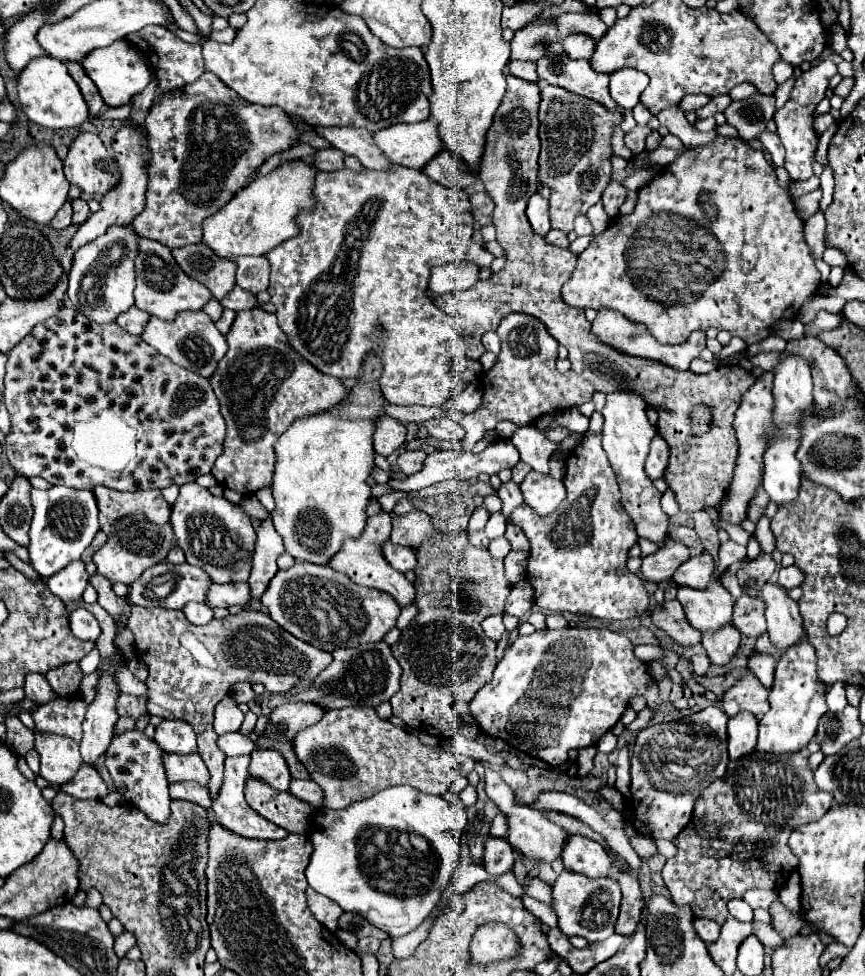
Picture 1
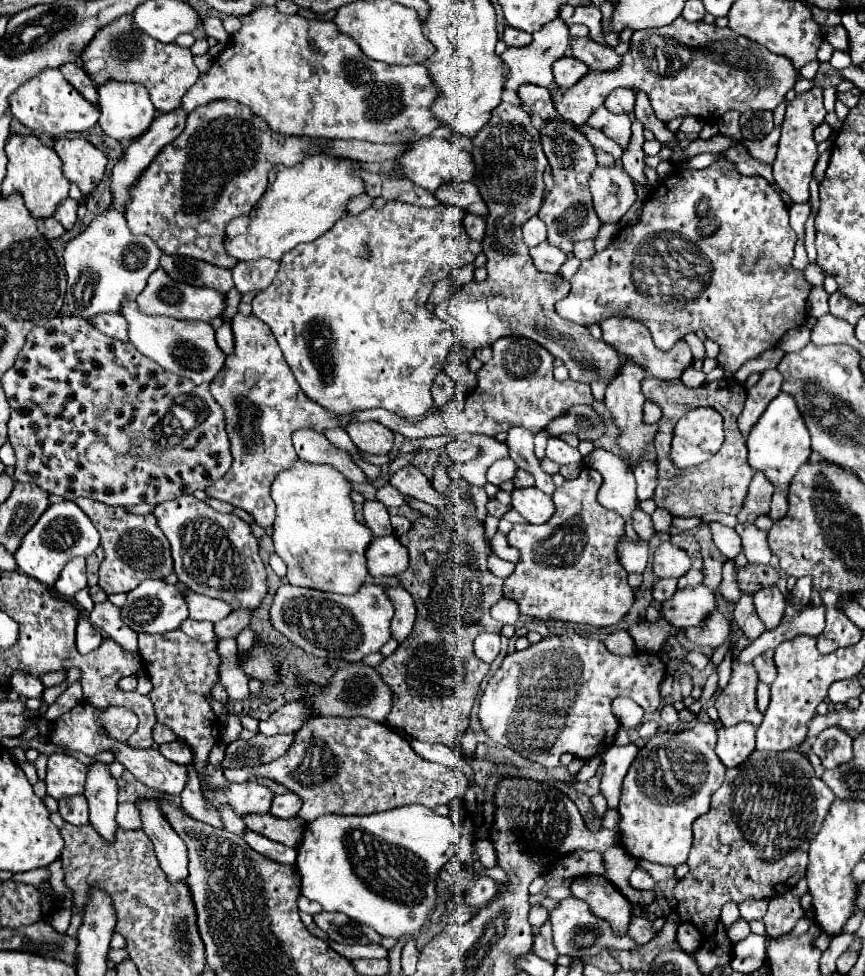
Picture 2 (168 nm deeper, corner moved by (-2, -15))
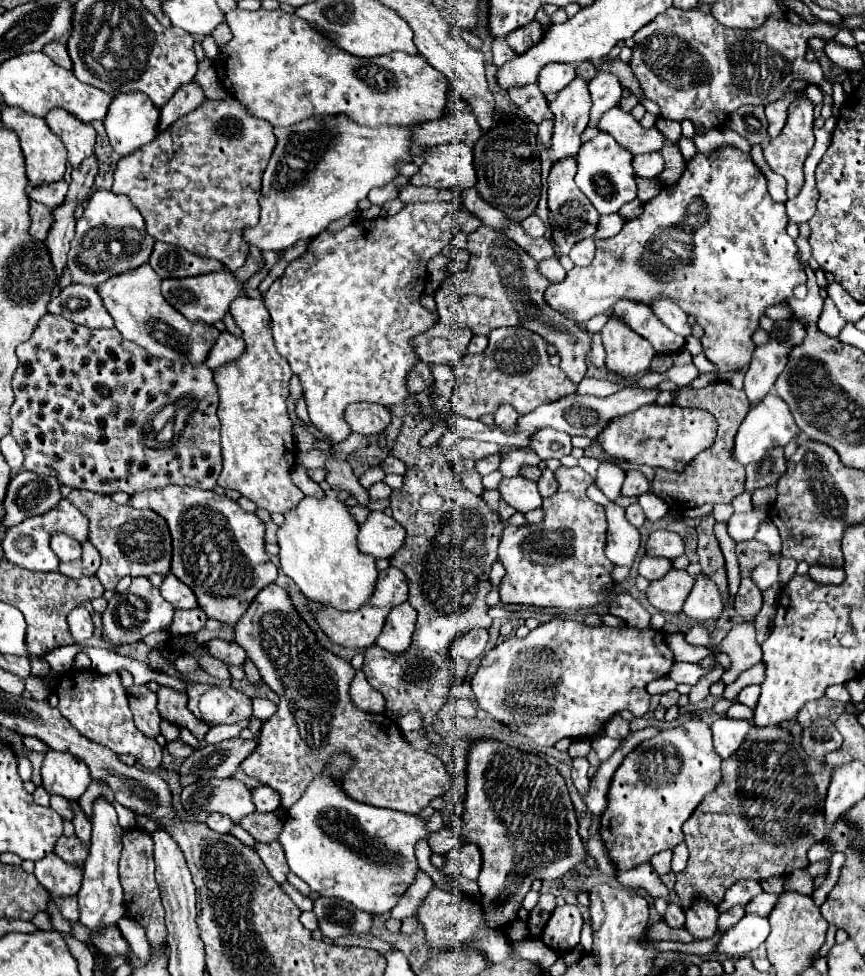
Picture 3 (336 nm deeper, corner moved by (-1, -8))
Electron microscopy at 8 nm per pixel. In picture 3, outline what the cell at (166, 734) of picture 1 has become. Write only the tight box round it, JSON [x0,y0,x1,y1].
[168,740,194,758]

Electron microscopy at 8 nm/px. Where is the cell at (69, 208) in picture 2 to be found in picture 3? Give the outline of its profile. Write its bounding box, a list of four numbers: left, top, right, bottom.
[28,180,68,208]

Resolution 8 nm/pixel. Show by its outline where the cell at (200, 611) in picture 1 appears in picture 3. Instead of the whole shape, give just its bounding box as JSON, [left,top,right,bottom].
[170,608,206,636]

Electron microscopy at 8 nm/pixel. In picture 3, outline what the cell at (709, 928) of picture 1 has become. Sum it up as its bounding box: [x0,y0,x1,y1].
[662,904,684,928]

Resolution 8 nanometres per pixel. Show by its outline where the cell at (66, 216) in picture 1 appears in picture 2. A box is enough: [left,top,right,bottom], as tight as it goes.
[45,217,65,239]

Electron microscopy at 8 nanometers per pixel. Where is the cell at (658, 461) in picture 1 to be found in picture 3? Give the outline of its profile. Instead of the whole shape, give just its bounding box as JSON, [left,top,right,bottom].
[620,472,648,496]

